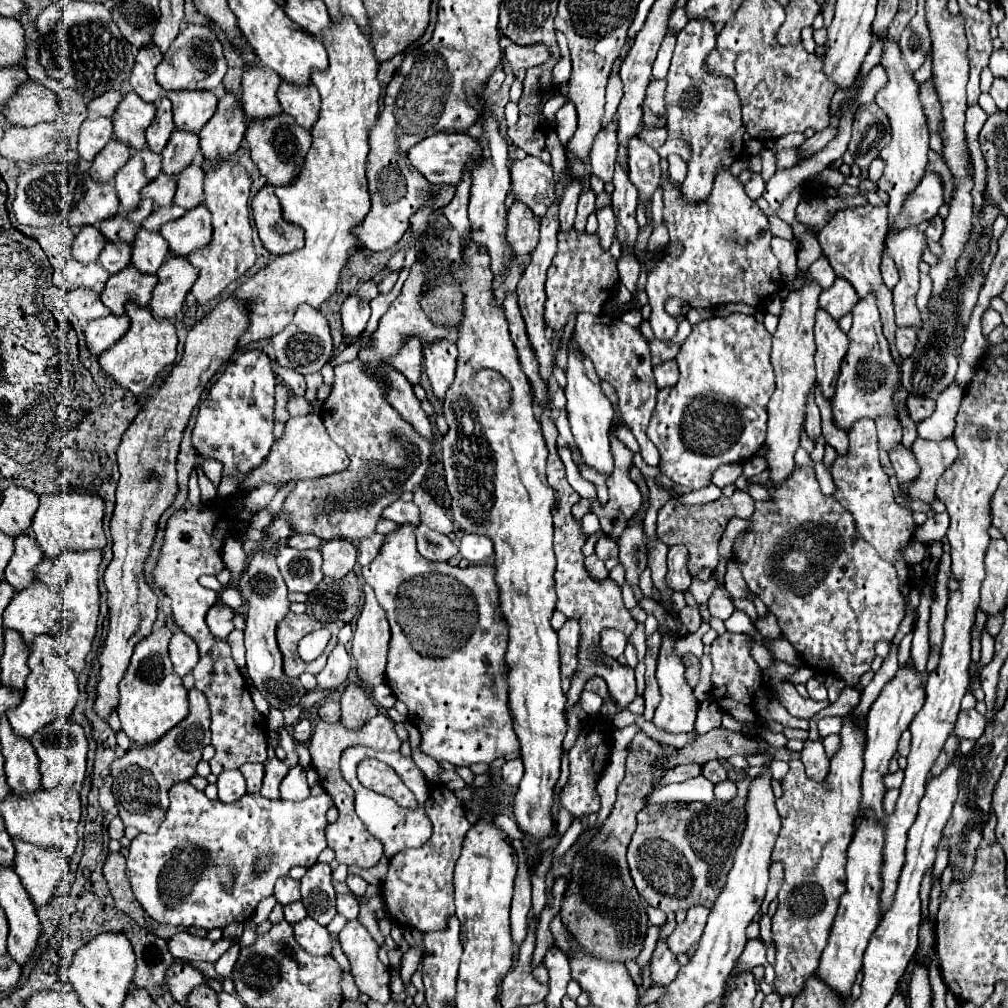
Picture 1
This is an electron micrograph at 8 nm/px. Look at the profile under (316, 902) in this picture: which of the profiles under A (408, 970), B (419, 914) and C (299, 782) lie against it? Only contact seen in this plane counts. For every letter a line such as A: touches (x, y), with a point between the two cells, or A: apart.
A: apart
B: apart
C: apart

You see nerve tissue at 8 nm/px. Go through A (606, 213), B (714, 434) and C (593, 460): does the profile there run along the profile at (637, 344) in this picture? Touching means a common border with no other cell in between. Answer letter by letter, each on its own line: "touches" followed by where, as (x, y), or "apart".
A: apart
B: touches (647, 427)
C: touches (591, 360)

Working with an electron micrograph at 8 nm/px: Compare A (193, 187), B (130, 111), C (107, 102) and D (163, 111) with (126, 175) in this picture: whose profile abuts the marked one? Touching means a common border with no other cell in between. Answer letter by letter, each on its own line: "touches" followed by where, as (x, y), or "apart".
A: apart
B: touches (140, 149)
C: apart
D: touches (152, 150)

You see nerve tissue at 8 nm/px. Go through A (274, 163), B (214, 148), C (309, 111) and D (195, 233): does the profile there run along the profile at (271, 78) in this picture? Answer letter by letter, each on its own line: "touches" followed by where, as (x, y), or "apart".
A: touches (269, 117)
B: touches (241, 107)
C: touches (278, 97)
D: apart

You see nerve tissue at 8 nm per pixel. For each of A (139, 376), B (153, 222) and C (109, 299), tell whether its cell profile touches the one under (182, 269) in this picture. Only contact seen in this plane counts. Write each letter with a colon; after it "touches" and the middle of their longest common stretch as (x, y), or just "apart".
A: touches (155, 317)
B: apart
C: touches (153, 289)

